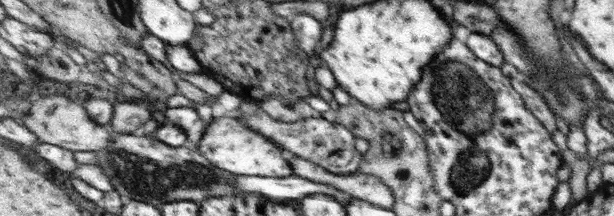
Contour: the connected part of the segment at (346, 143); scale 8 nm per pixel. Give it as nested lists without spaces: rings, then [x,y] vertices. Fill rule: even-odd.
[[[244,101],[240,105],[240,119],[255,131],[262,133],[283,147],[288,155],[299,156],[324,167],[327,171],[337,174],[355,174],[359,172],[364,155],[357,151],[357,136],[342,123],[332,120],[331,115],[310,117],[298,122],[285,123],[273,119],[267,111],[254,101]]]

